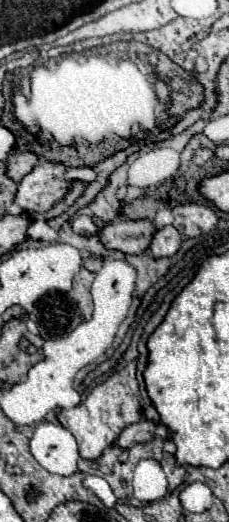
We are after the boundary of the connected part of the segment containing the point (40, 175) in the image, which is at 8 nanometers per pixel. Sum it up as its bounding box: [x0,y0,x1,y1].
[16,162,72,212]

